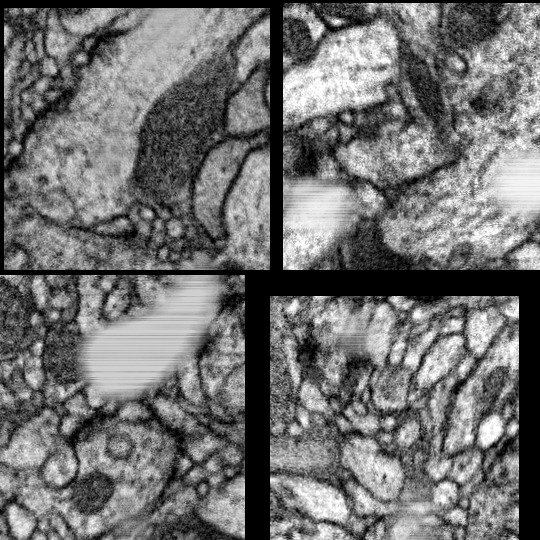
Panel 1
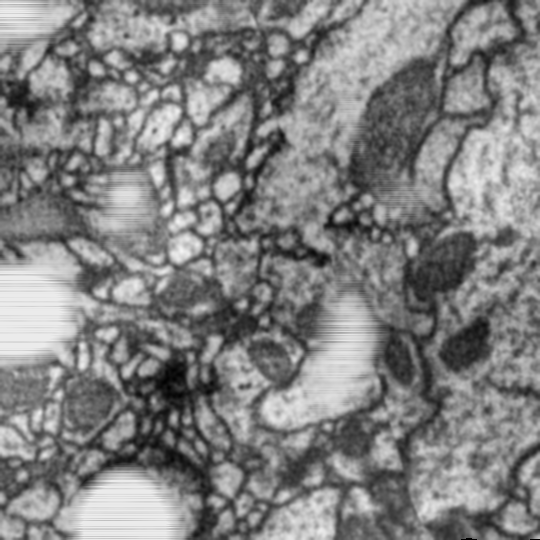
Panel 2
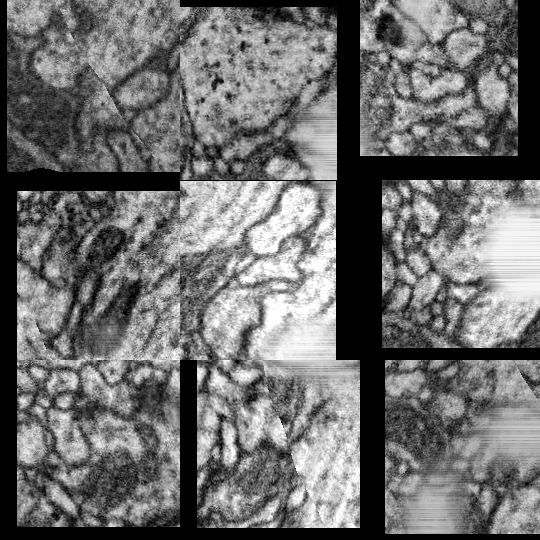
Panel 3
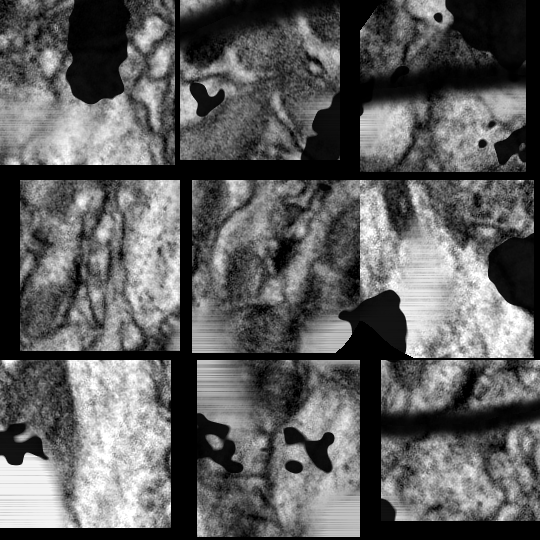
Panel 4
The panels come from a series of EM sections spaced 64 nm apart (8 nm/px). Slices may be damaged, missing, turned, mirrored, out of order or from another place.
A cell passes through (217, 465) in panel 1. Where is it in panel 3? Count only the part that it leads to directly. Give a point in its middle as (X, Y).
(425, 291)

